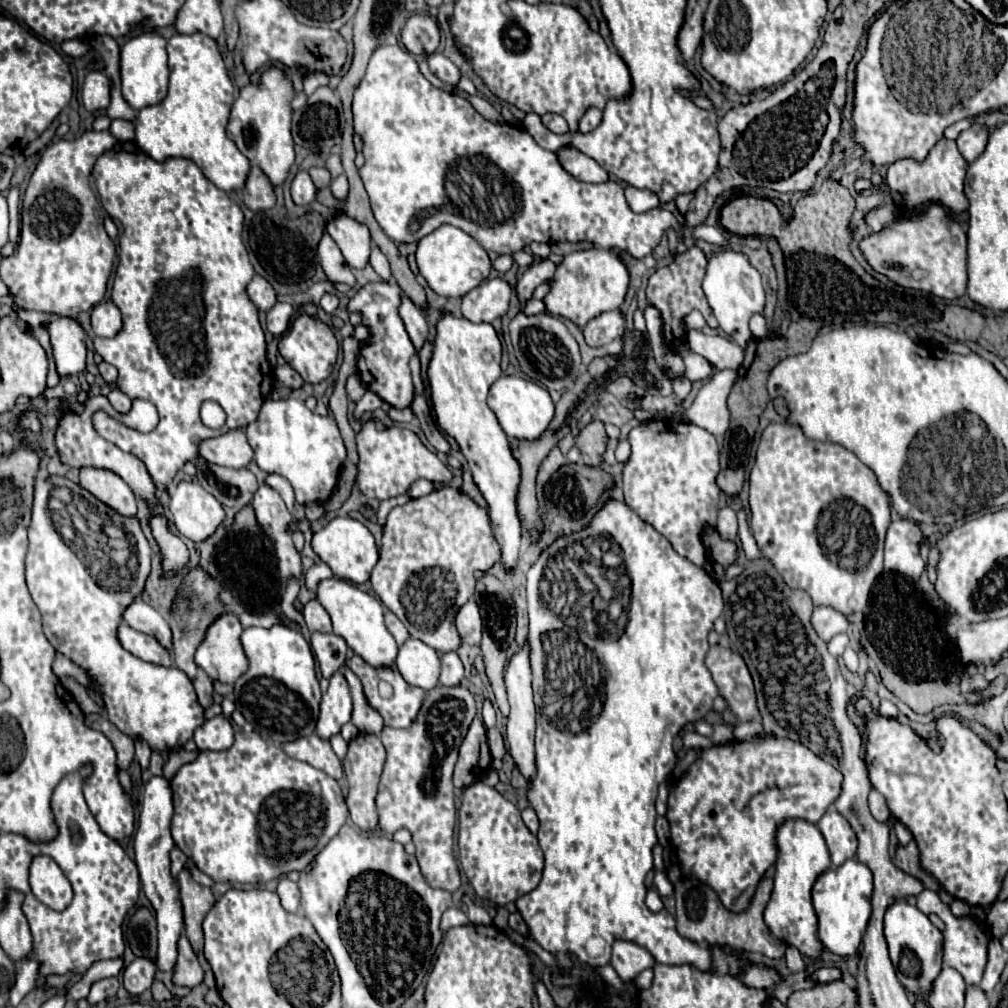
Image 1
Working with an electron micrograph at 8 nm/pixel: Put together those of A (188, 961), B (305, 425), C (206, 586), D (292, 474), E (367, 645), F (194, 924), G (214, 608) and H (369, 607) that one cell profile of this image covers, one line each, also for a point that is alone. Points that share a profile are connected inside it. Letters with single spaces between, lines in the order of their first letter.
A
B D
C G
E H
F

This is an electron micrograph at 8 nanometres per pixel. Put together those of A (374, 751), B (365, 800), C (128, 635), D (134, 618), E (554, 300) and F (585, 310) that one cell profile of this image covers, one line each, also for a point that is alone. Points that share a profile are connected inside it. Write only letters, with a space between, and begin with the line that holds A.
A B
C
D
E F

